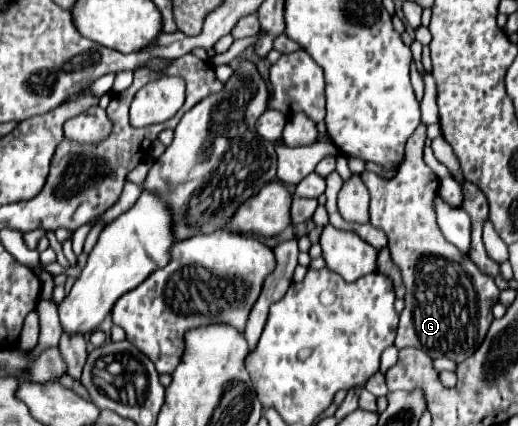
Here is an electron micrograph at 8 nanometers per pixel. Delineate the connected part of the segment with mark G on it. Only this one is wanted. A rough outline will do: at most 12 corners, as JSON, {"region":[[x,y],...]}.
{"region":[[425,126],[395,178],[365,170],[405,284],[395,346],[463,362],[499,300],[439,234]]}

